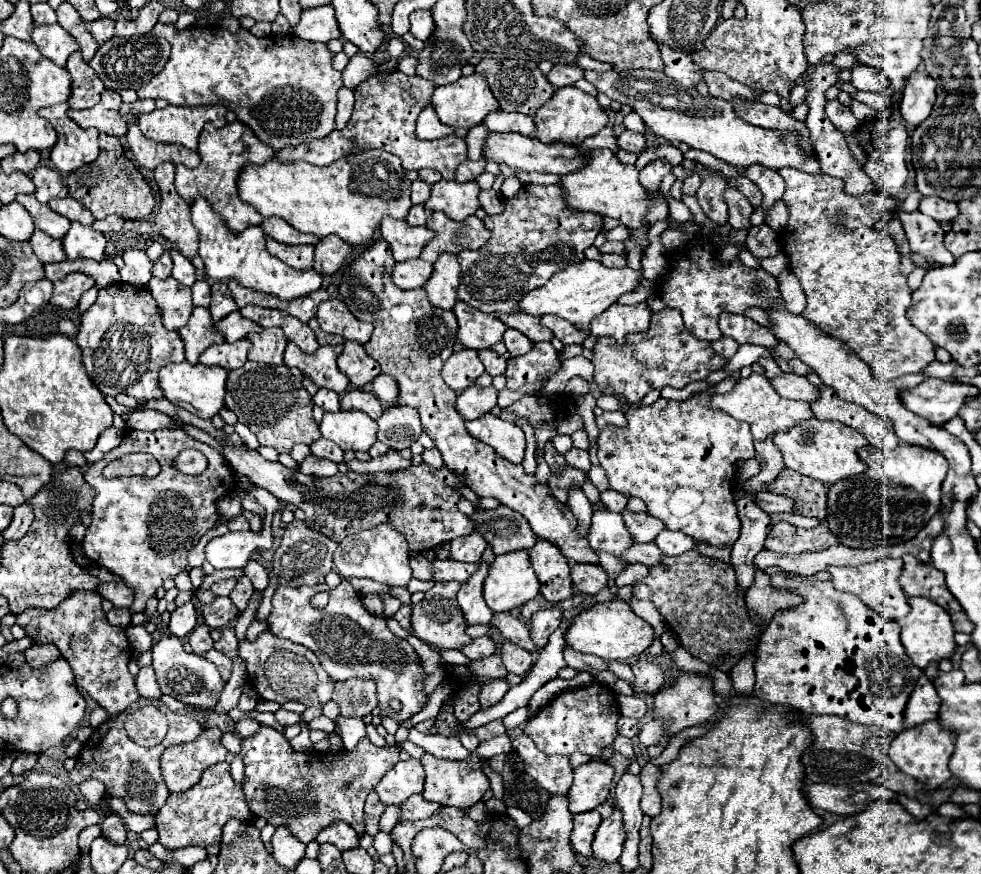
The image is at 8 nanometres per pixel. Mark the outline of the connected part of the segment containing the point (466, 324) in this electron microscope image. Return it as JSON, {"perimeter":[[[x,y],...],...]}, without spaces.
{"perimeter":[[[462,300],[456,302],[452,312],[458,318],[458,342],[464,344],[466,348],[480,350],[480,348],[490,348],[492,344],[500,342],[506,324],[500,322],[496,316],[488,316],[480,312],[478,308],[472,308],[464,304]]]}

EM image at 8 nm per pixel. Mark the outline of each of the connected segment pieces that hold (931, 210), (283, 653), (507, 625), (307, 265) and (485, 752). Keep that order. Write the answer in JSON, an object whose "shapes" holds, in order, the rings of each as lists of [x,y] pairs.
{"shapes":[[[[924,196],[918,210],[932,216],[936,222],[952,222],[956,218],[958,204],[938,198],[938,196]]],[[[266,630],[264,634],[258,636],[256,642],[244,640],[238,648],[238,654],[246,662],[250,686],[256,688],[256,692],[264,700],[272,700],[278,704],[294,700],[294,702],[302,702],[304,706],[322,708],[332,696],[336,682],[324,672],[316,654],[300,644],[278,638]]],[[[508,612],[494,614],[494,618],[492,618],[492,626],[498,628],[500,634],[502,634],[506,640],[510,640],[510,642],[522,646],[522,648],[528,650],[530,654],[536,656],[536,652],[540,650],[540,648],[536,648],[536,644],[532,644],[528,626],[526,626],[522,620],[518,620],[516,616],[512,616],[512,614],[508,614]]],[[[266,238],[266,250],[296,270],[310,270],[312,268],[312,260],[314,260],[314,246],[312,244],[310,246],[288,246],[288,244],[280,244],[272,238]]],[[[502,734],[502,736],[496,736],[492,740],[482,742],[474,754],[480,756],[480,758],[488,758],[488,756],[494,756],[494,754],[508,754],[512,750],[510,742],[512,742],[510,734]]]]}

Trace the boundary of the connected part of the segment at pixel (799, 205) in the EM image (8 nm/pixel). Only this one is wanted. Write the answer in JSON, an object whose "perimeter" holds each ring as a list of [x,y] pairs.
{"perimeter":[[[796,168],[778,172],[786,182],[782,200],[790,208],[782,250],[806,294],[804,316],[846,342],[880,380],[914,374],[932,364],[934,344],[906,318],[912,290],[898,268],[898,246],[888,232],[874,228],[886,210],[898,210],[898,200],[878,192],[844,196],[840,180],[826,174],[804,174]]]}

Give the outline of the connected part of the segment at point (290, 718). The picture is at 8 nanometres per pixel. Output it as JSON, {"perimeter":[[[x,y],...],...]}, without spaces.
{"perimeter":[[[282,708],[274,716],[276,716],[278,724],[282,724],[282,726],[290,726],[290,724],[298,724],[300,722],[300,716],[296,712],[288,712],[288,710],[282,710]]]}

